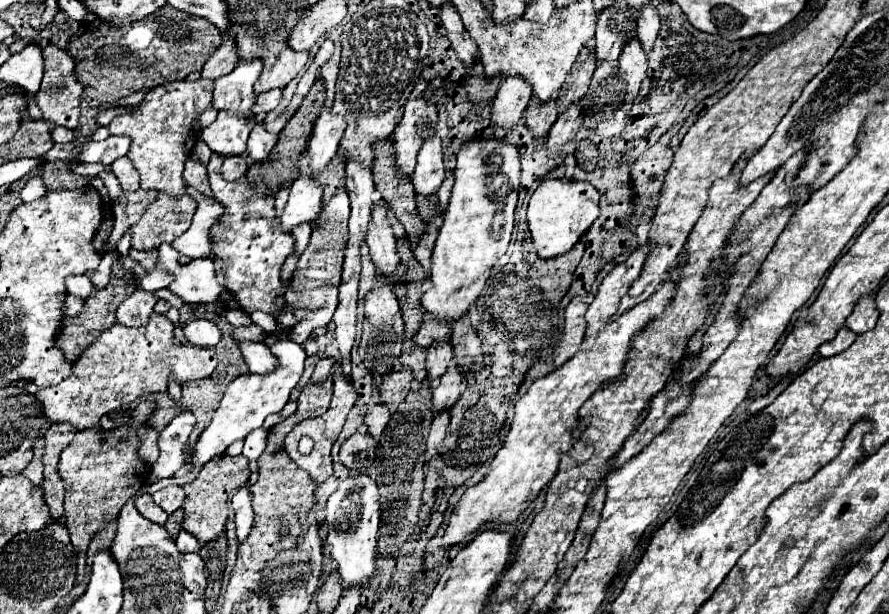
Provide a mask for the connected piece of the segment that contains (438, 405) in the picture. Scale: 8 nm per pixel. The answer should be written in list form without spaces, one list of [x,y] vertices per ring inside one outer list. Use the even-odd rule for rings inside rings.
[[[451,364],[445,376],[441,376],[439,386],[433,390],[433,410],[435,412],[449,410],[459,396],[461,396],[461,374],[457,372],[455,364]]]

